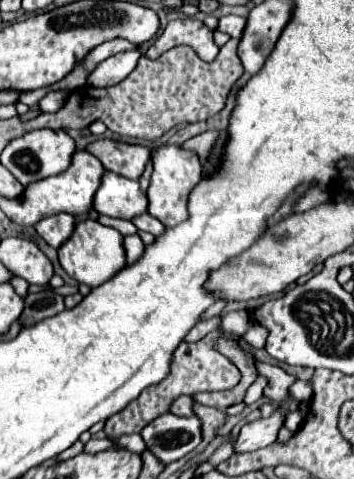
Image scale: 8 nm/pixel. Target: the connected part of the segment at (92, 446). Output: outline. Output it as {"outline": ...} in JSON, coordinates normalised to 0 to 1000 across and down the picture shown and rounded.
{"outline":[[[280,906],[280,910],[263,910],[246,927],[240,927],[240,944],[291,944],[291,939],[308,939],[314,935],[314,923]]]}

